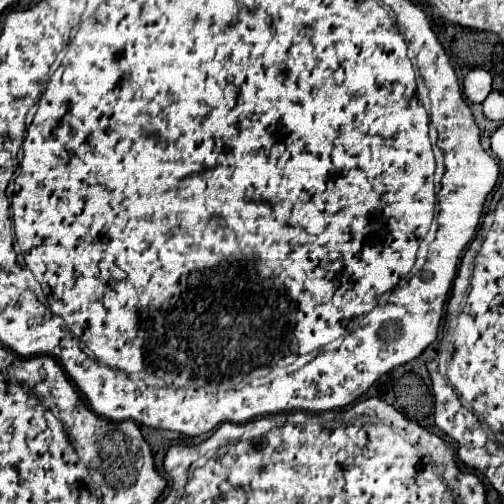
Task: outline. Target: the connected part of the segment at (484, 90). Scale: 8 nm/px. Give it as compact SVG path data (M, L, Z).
M475 68L465 76L463 94L467 96L467 100L481 104L489 92L491 92L491 74L487 70Z

